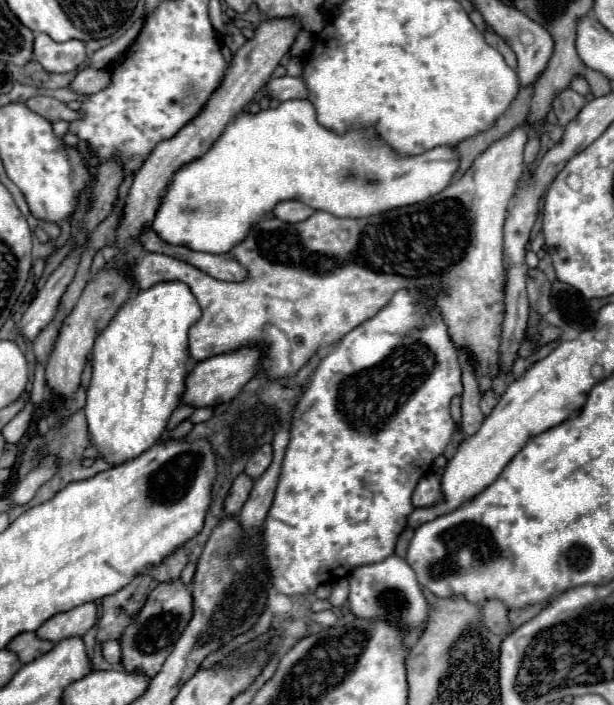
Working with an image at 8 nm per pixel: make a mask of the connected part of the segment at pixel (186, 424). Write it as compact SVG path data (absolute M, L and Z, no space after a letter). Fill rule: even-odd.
M185 419L185 421L181 421L175 429L171 429L171 431L167 431L167 437L169 439L183 439L189 431L193 429L193 423L191 423L191 419Z

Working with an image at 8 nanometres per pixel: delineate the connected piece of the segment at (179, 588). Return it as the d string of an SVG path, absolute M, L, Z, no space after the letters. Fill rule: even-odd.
M181 581L175 583L161 583L157 585L147 603L143 605L141 613L137 619L125 629L123 639L121 639L121 651L123 651L123 669L125 671L135 671L141 669L149 677L155 677L157 671L161 669L163 661L167 655L173 651L173 643L181 635L181 631L187 627L189 619L193 613L193 597L189 587L185 587Z

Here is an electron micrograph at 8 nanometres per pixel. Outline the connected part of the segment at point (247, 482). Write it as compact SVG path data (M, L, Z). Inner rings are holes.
M241 473L241 475L233 481L233 487L231 487L229 495L227 495L225 513L227 513L227 515L237 515L239 509L243 507L243 503L247 501L251 489L253 489L253 479L251 479L247 473Z

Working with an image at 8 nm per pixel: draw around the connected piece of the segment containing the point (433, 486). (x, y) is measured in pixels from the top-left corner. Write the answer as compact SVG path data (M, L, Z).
M425 475L413 491L413 505L415 507L431 507L431 505L437 505L439 501L443 501L443 491L441 491L439 477Z

